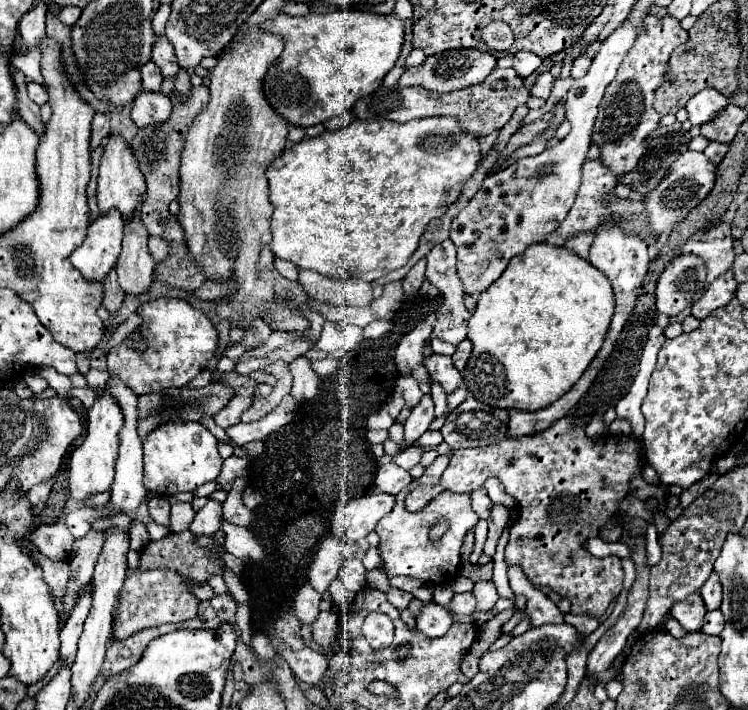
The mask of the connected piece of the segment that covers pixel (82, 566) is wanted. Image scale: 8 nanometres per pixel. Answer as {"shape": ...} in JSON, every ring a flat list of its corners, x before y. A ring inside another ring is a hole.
{"shape":[[91,529,85,537,73,543,69,563,71,563,71,575,75,581,69,585,71,593,75,593,75,589,91,581,93,567,97,563,99,551,103,549,103,543,105,543,105,531,95,531,95,529]]}

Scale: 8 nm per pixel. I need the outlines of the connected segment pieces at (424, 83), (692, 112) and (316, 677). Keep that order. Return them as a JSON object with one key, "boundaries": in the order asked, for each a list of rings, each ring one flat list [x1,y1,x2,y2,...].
{"boundaries":[[[451,49,451,51,431,55,425,59,425,63,407,69,399,79,399,85,403,85,403,87,419,85,419,87,425,87,429,91,449,93,455,89,483,83,483,79,491,73,491,69,495,69,495,63,497,63,497,59,493,55,477,51,477,49]],[[703,89,687,101,685,109,687,109,689,121,693,125,703,125,703,123,711,121,727,105,729,105,729,101,725,95,721,95,715,89]],[[305,647,295,653,285,653,283,659,289,663,293,675,309,685,319,685,327,671,327,657,313,651,311,647]]]}

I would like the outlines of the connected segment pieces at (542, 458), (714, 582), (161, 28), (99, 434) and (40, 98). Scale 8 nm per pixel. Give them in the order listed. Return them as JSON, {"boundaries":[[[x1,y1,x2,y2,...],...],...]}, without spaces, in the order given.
{"boundaries":[[[559,419,555,427,549,427,539,435,527,435,527,439,501,439,495,445,453,451,451,463,437,485,441,491,471,493,481,487,487,477,499,477,505,485,505,493,519,503,519,519,509,529,509,543,505,547,506,563,523,567,523,573,533,585,545,585,569,599,573,615,591,613,593,617,601,617,609,603,621,593,623,567,617,555,599,559,593,557,585,545,591,537,599,537,599,531,619,513,619,505,629,493,631,479,633,475,639,475,641,469,641,447,635,437,609,437,607,441,591,443,591,439,585,439,583,421,573,423,569,419]],[[713,571,713,573,709,575,707,583,703,585,703,589,701,589,699,593,701,593,703,601,705,601,705,607,707,607,707,611,719,609,719,605,721,605,721,595,723,595,723,591,721,591,721,583,719,583,719,575,717,575,715,571]],[[161,3,157,13,155,13,155,17,153,17,153,31,155,31,155,35,159,35,159,37,165,35,165,23,169,19,169,13,171,13,171,5]],[[103,389,103,395,99,395,89,409,87,419,87,435,85,441,71,453,69,459,69,489,71,499,81,501,91,493,107,491,113,483,113,467,117,461,119,451,119,431,123,429,123,409,115,401,115,397]],[[27,83,27,93,37,105,43,105,47,101,47,91,39,83]]]}

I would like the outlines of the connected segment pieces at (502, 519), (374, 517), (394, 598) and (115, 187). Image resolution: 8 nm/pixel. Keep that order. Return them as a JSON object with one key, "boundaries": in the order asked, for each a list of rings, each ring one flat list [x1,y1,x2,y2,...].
{"boundaries":[[[493,505,491,509,491,515,489,515,489,535,487,535,487,541,485,541,485,553,487,555,493,555,495,553,495,547,497,547,497,541,505,529,505,523,509,519,509,509,503,507,503,505]],[[371,487,365,495,335,506,330,532,347,541,359,541,375,529,375,523,387,515,393,505,395,497]],[[389,589,387,591,387,599,401,611,401,609,407,609,409,607,409,603,415,599,411,593,407,593,407,591,401,591,401,589]],[[109,135,109,143,105,145,105,153,101,157,99,181,97,181,97,205,99,205,101,215,109,213,111,209,117,209,121,213,121,217,127,221,143,205,145,193,147,193,145,179,143,179,143,175,135,163,135,157,129,151,127,143,117,135]]]}

